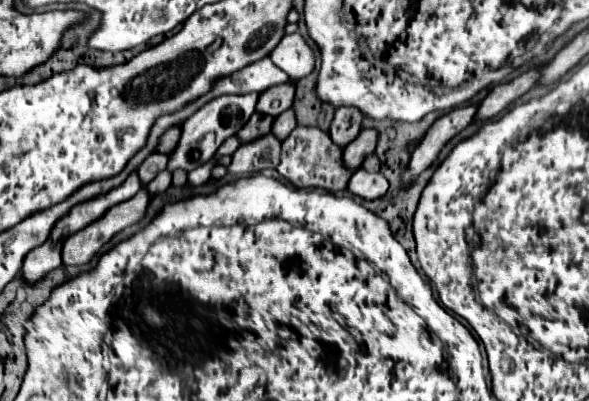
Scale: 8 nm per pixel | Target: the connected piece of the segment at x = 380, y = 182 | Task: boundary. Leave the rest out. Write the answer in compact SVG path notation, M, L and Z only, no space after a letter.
M358 168L354 172L354 176L350 178L348 190L364 200L376 200L382 198L388 190L388 180L382 174L370 174L362 168Z

